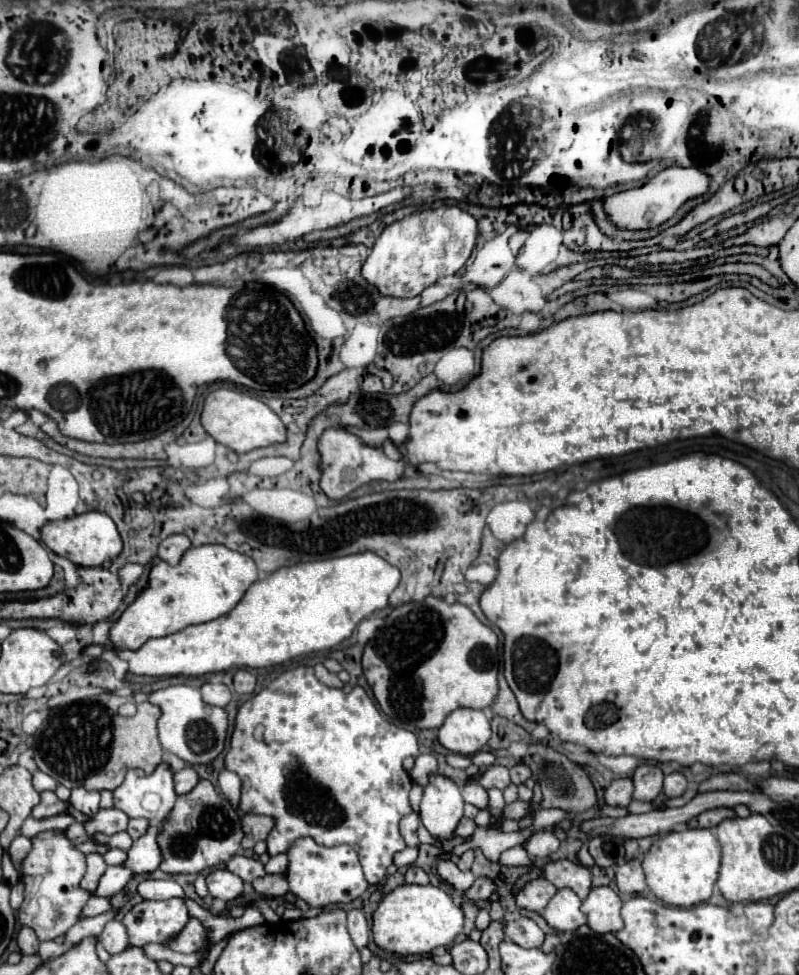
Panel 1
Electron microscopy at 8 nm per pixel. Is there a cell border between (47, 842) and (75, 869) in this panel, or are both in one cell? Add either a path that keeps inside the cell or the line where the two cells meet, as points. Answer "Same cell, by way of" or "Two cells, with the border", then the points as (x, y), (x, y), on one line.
Same cell, by way of (69, 855)

